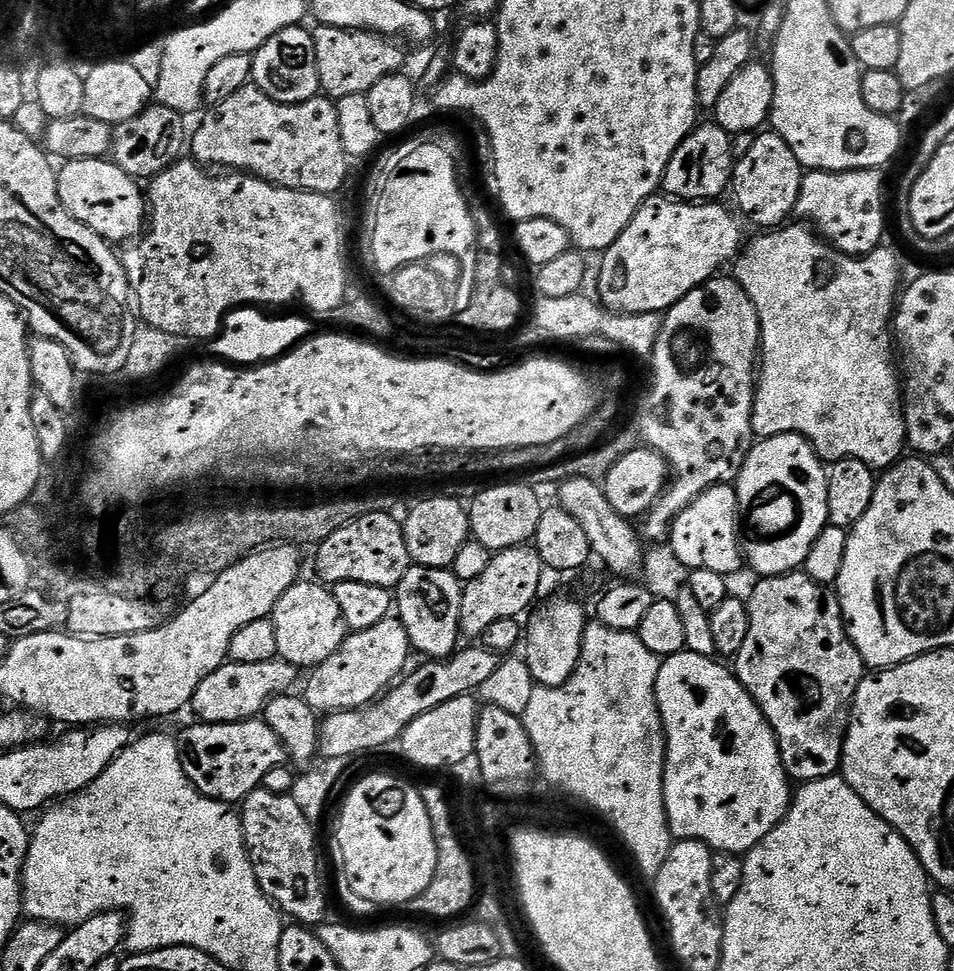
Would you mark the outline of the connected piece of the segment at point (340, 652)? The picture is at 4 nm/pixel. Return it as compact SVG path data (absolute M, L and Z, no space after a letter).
M399 618L378 622L378 626L370 626L370 630L352 632L345 635L342 646L338 646L326 662L307 673L308 681L304 684L302 697L317 714L367 708L401 679L402 673L409 667L408 652L408 635Z

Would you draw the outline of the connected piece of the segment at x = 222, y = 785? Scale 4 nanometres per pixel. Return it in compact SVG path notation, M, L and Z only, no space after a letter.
M263 719L243 720L233 724L192 722L181 736L175 737L182 770L196 791L211 800L223 800L232 806L243 802L249 794L263 785L270 770L281 767L286 755L282 741Z

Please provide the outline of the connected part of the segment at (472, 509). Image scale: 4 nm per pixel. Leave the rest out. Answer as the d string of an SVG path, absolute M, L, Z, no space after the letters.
M527 483L496 484L493 488L484 488L468 508L468 526L471 539L482 542L492 553L507 548L518 548L527 545L538 530L538 518L542 518L544 508L535 487Z

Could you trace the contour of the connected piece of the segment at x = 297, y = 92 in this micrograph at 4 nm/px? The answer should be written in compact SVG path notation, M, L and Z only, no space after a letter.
M295 24L286 30L278 30L252 56L251 83L262 89L274 102L301 104L321 95L318 78L318 58L314 58L314 38L309 29Z

